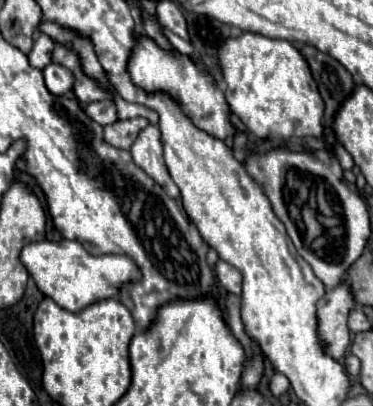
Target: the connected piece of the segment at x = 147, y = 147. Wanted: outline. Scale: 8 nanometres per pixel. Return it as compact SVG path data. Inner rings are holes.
M148 125L146 129L140 131L136 143L132 145L132 159L140 169L144 169L164 189L164 193L168 193L168 197L178 199L180 191L174 185L174 181L168 175L168 169L164 165L160 131L156 125Z

